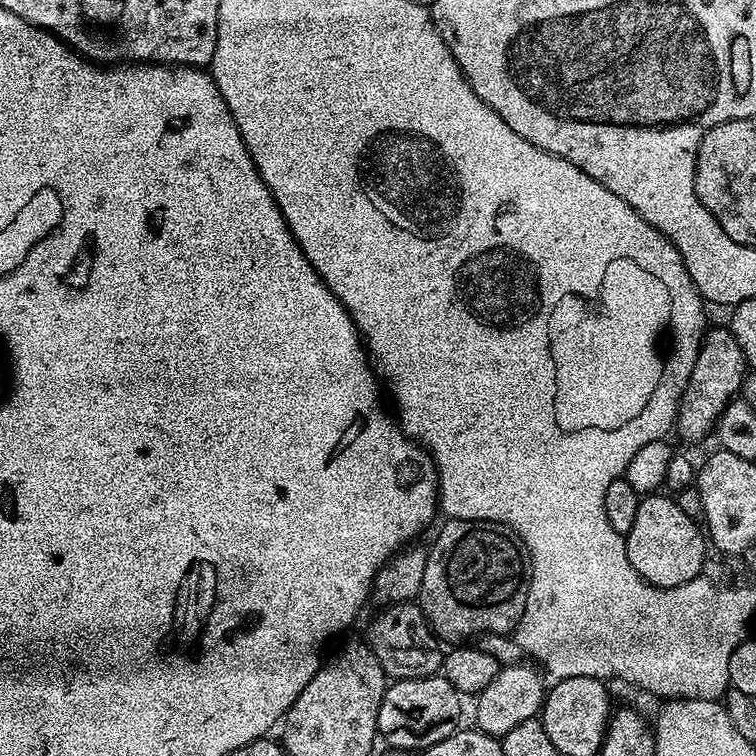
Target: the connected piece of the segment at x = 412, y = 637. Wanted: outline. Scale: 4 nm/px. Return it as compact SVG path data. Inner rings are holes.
M392 602L385 612L376 616L372 624L370 647L378 658L385 677L392 680L413 680L437 675L444 666L445 649L428 624L419 603ZM441 647L441 648L440 648Z

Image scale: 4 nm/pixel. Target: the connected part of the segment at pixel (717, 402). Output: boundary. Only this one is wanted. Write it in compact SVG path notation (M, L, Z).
M709 327L705 331L694 370L680 399L680 409L676 412L674 425L675 435L680 435L684 440L704 440L707 436L711 437L716 421L720 419L728 403L737 399L738 393L743 389L745 375L742 346L738 346L738 338L734 338L731 327Z

